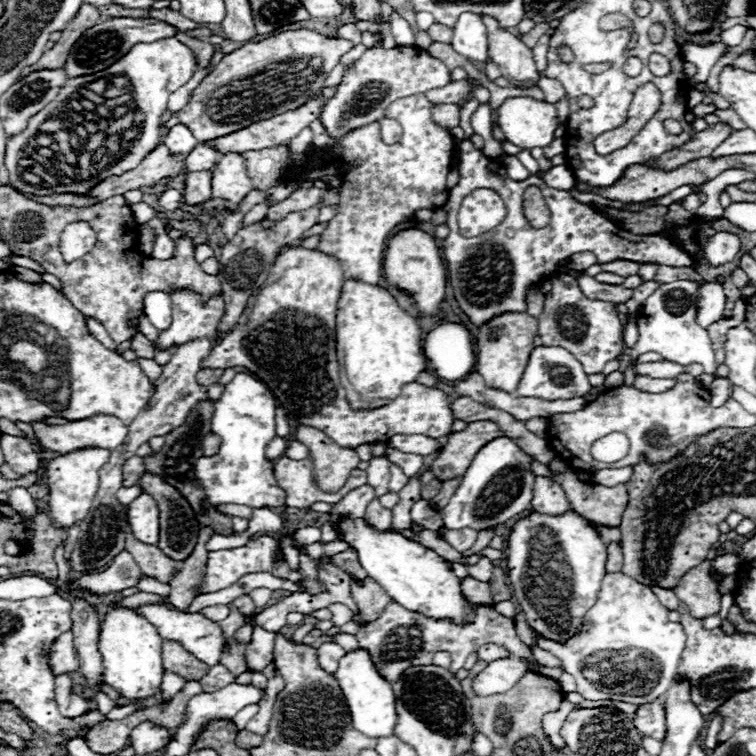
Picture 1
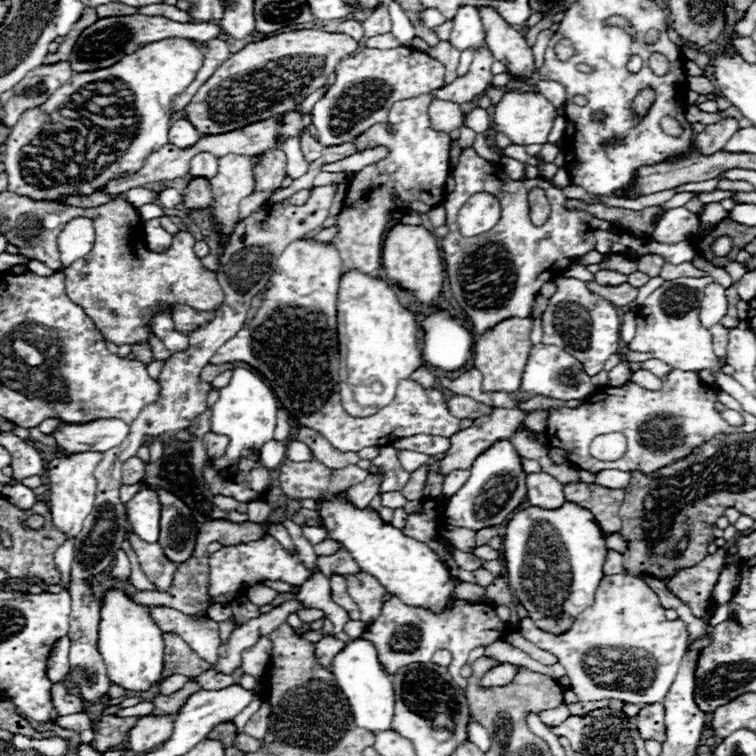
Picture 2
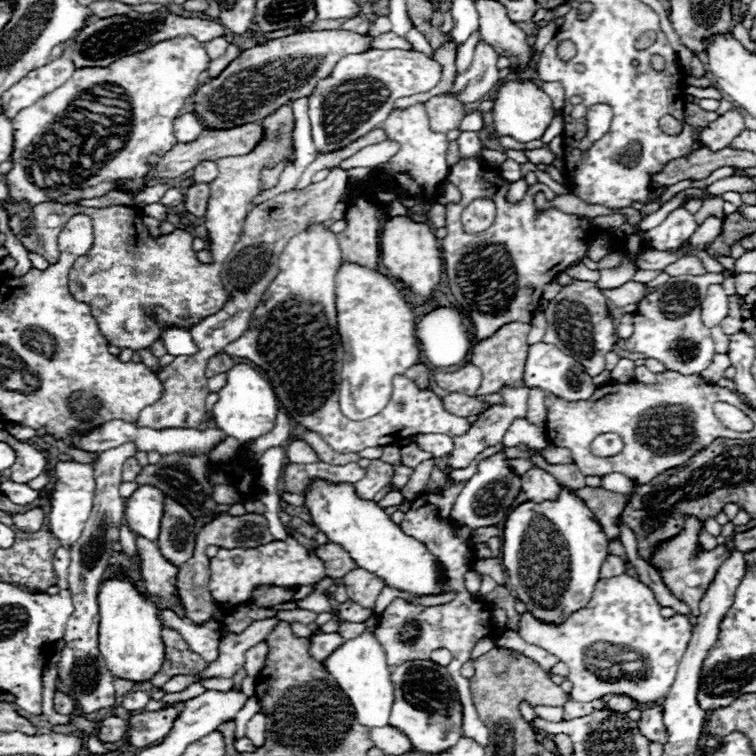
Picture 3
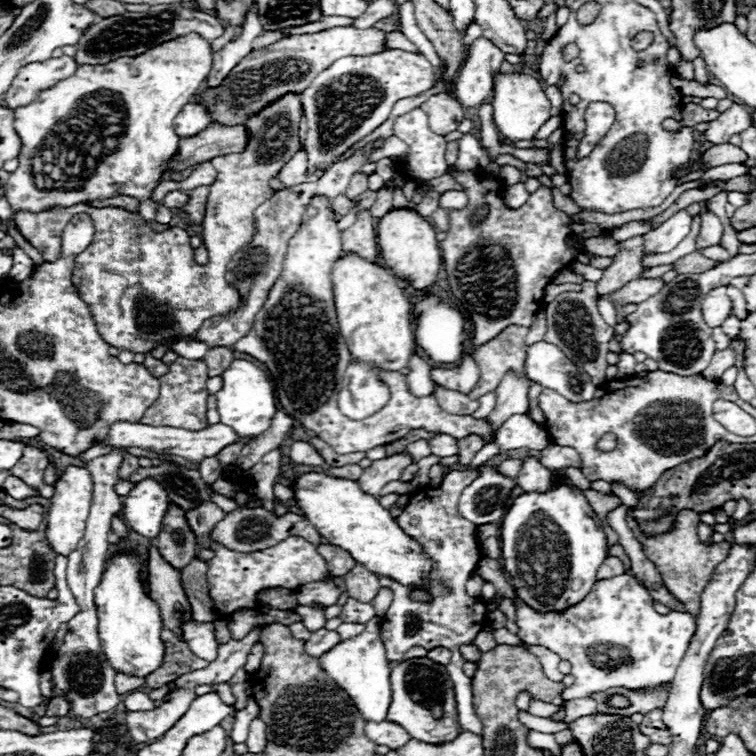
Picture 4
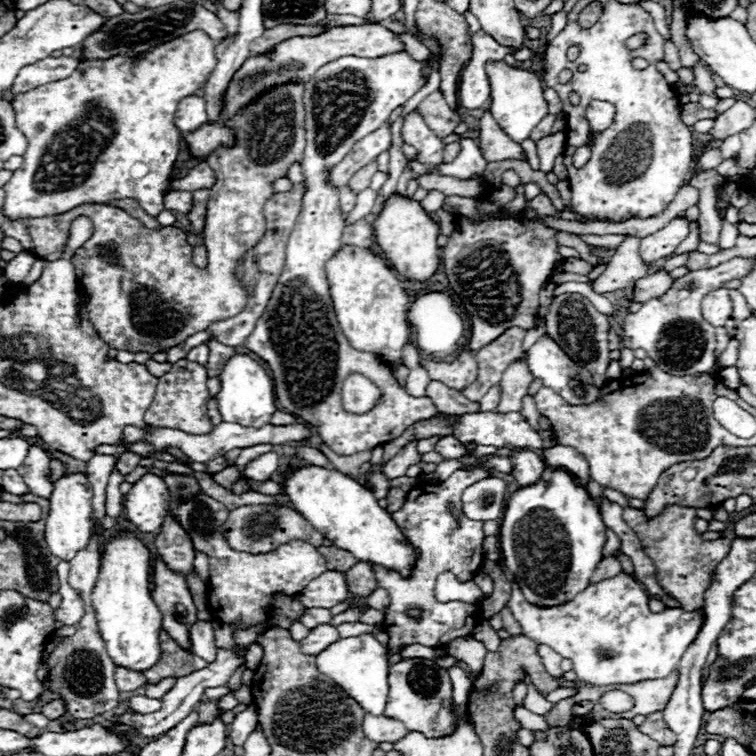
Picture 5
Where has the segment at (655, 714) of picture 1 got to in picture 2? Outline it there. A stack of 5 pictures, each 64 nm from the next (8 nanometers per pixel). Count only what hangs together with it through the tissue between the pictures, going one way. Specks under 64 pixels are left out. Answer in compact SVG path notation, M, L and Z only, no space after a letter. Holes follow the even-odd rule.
M650 704L640 710L636 716L636 726L640 730L640 736L644 740L666 740L666 728L664 728L664 708L662 704Z

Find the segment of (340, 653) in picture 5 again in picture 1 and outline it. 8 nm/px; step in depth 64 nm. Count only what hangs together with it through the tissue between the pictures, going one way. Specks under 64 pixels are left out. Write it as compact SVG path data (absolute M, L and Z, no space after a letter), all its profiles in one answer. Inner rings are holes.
M356 648L354 652L346 652L336 670L336 680L342 688L342 694L346 698L346 704L350 708L352 724L356 730L366 732L366 736L380 738L380 736L390 736L394 734L394 724L396 724L396 696L392 692L392 682L382 678L372 662L372 656L364 648Z

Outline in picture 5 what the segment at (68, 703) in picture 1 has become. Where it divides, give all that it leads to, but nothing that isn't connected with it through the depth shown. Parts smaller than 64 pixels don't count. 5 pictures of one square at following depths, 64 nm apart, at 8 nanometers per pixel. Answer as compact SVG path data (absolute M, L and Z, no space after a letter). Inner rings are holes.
M52 700L52 702L48 702L48 704L42 706L42 714L44 714L48 720L56 720L56 718L60 718L64 712L66 712L66 704L64 704L62 700Z

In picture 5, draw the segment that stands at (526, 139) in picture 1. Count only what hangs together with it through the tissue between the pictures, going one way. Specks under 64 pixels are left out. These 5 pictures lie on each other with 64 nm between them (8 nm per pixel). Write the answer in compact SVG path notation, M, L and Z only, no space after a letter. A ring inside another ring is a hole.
M504 60L486 62L486 74L490 80L490 98L492 98L490 112L494 120L516 144L522 144L530 136L530 132L536 128L536 124L548 114L542 80L524 68L508 66Z

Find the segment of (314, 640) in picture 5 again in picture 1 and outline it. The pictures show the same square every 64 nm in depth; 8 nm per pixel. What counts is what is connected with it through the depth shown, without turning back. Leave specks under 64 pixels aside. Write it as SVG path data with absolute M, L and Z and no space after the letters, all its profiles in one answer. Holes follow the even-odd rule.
M324 642L318 648L318 662L320 668L324 668L328 674L334 674L338 668L338 658L344 656L344 648L336 642Z

